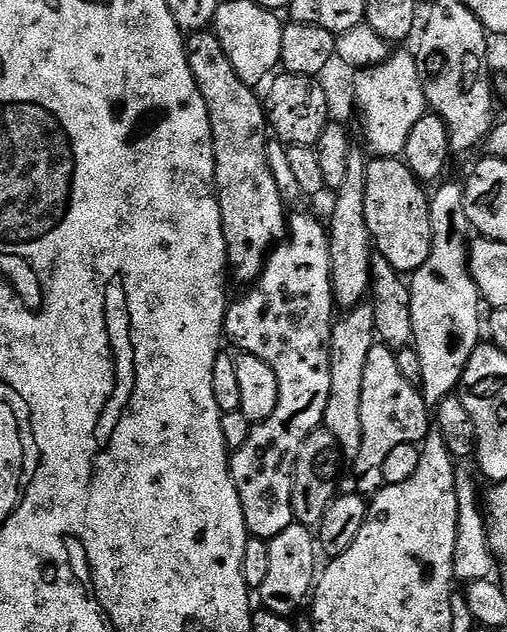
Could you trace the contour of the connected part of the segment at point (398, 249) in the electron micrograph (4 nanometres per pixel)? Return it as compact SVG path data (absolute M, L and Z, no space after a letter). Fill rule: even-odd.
M372 157L365 172L365 224L371 233L374 253L385 256L401 276L415 273L433 248L433 224L429 220L431 200L424 183L420 182L402 157Z

